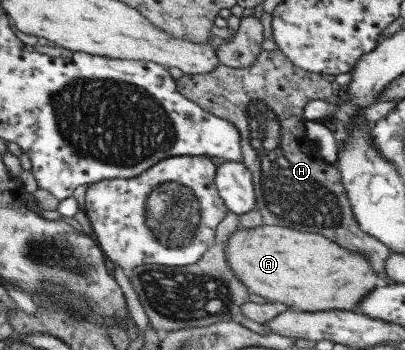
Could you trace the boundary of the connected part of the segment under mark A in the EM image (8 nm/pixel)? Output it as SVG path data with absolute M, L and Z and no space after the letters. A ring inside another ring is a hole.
M266 224L251 229L240 227L227 238L225 248L227 263L240 282L244 282L254 294L268 298L273 303L279 302L291 306L293 310L304 312L354 311L367 293L381 285L382 280L365 255L342 250L338 244L330 242L320 234Z

